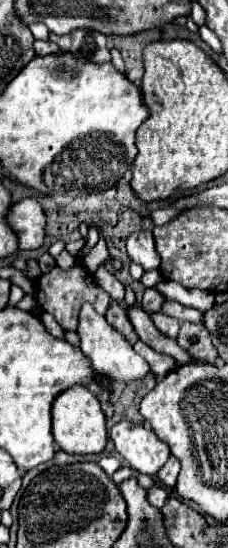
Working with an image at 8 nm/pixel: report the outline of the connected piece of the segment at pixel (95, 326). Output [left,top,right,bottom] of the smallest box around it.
[77,303,149,383]

